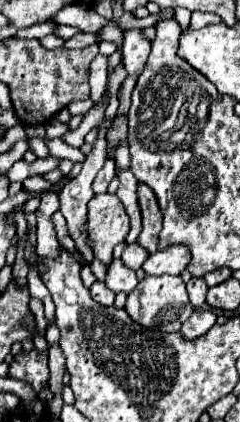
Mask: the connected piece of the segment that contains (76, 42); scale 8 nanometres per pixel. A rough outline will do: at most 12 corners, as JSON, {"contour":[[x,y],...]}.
{"contour":[[78,32],[64,48],[86,48],[96,44],[96,34]]}

